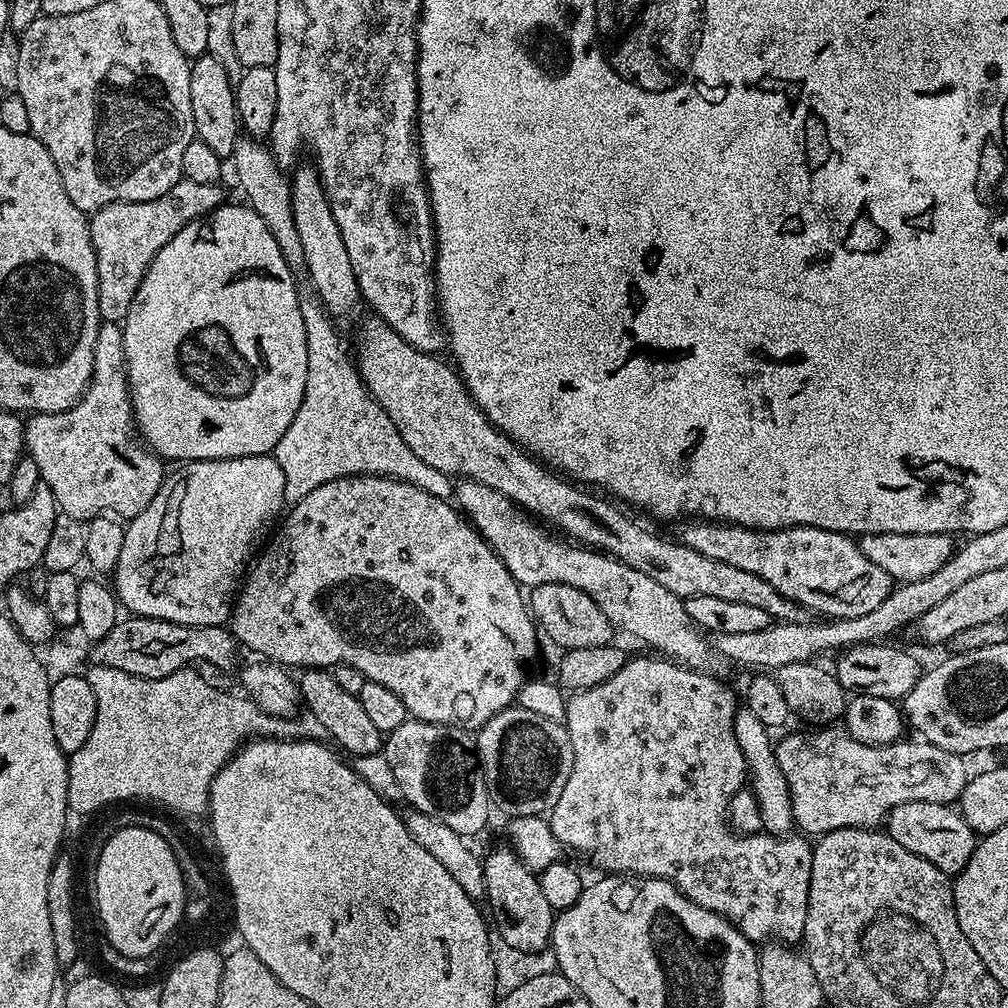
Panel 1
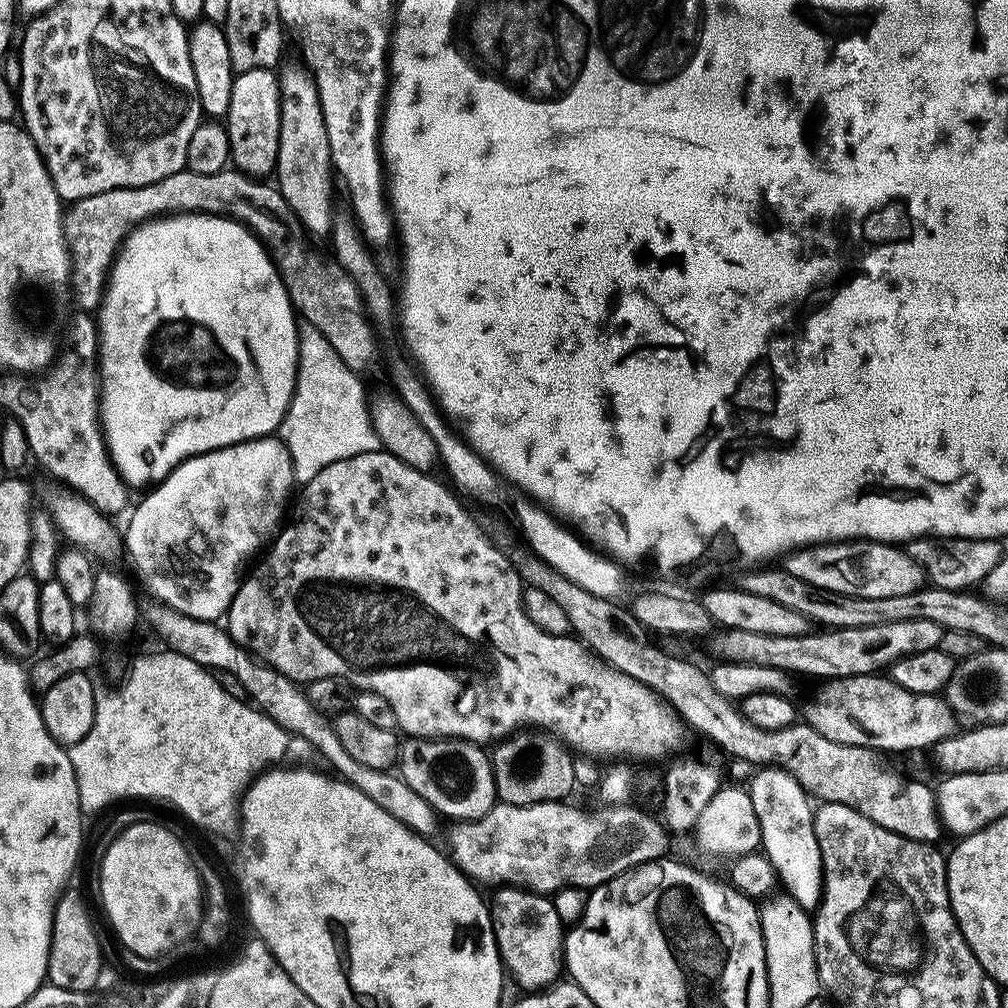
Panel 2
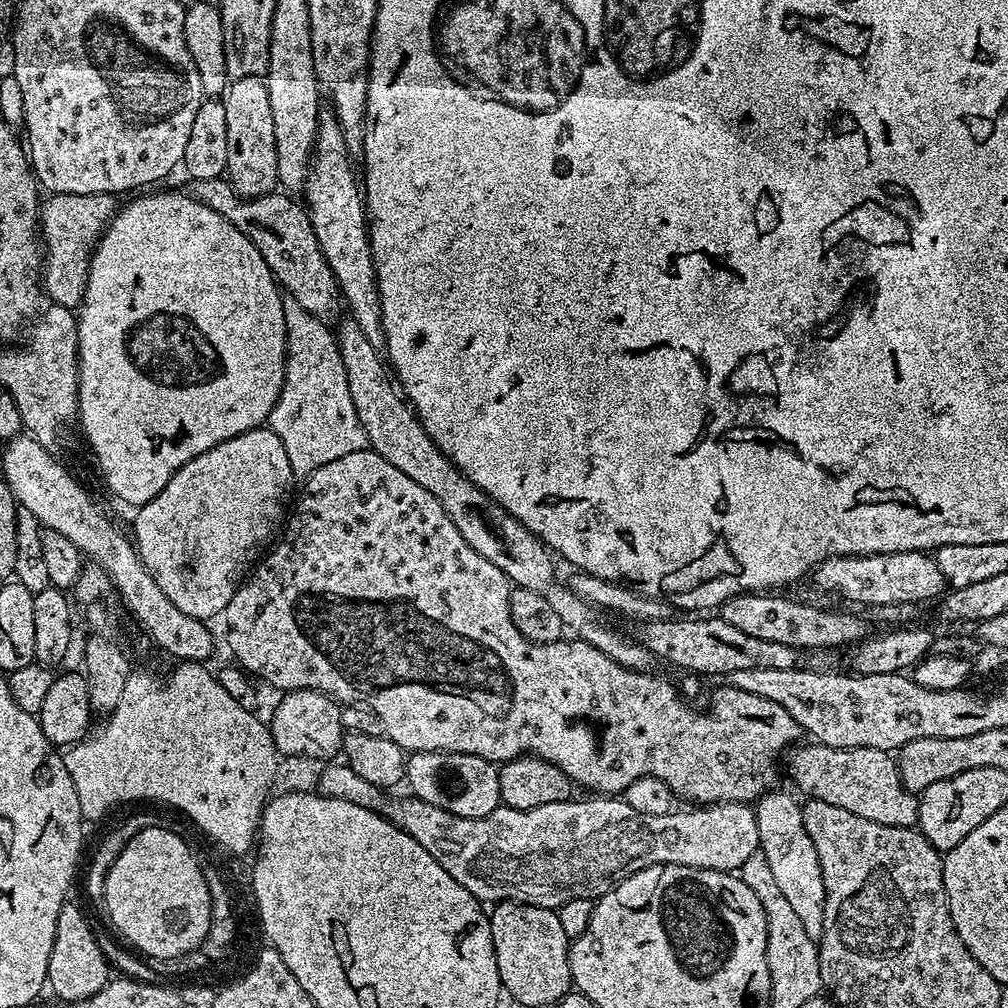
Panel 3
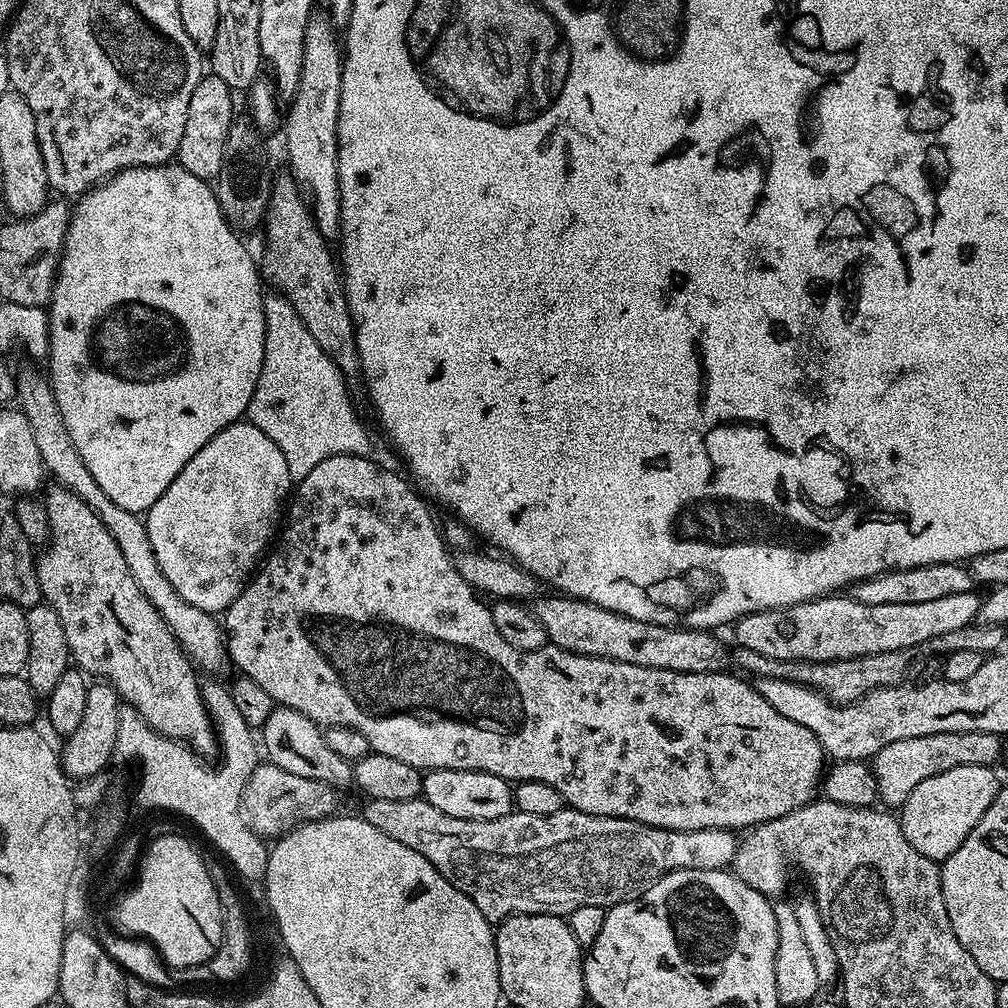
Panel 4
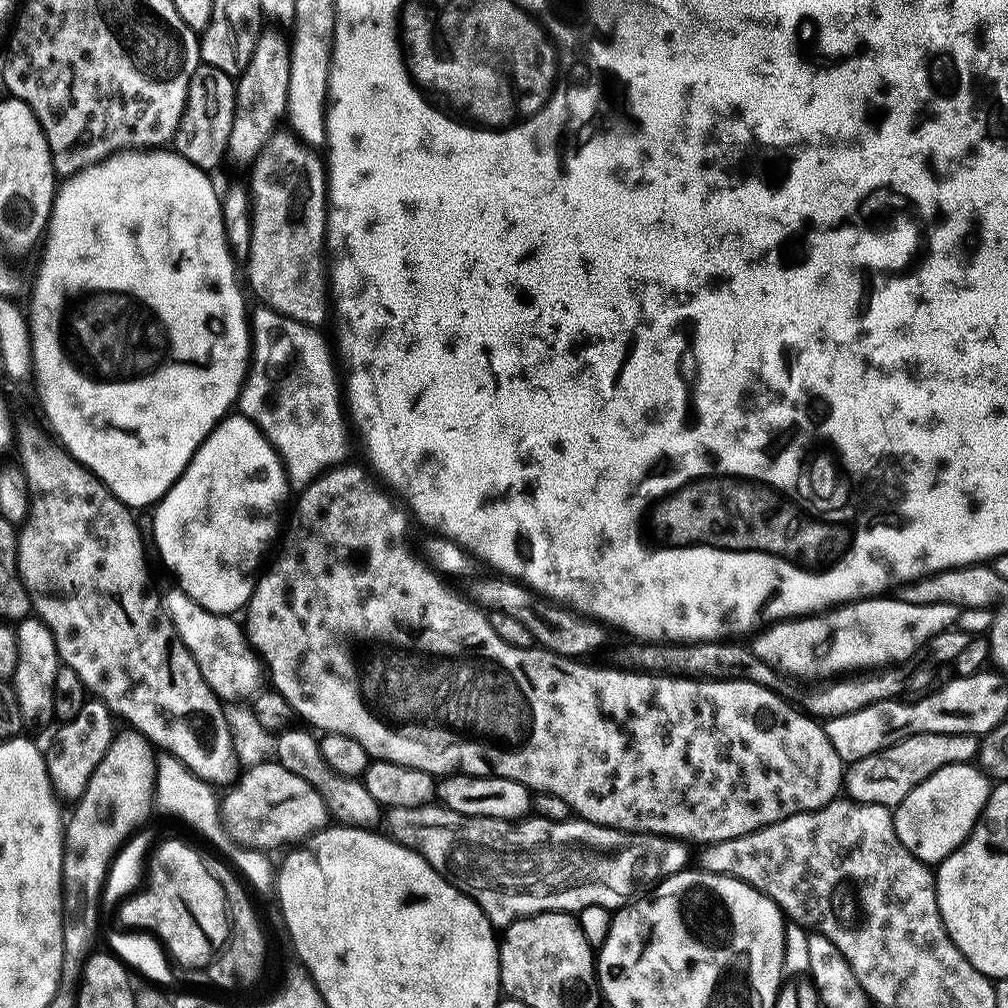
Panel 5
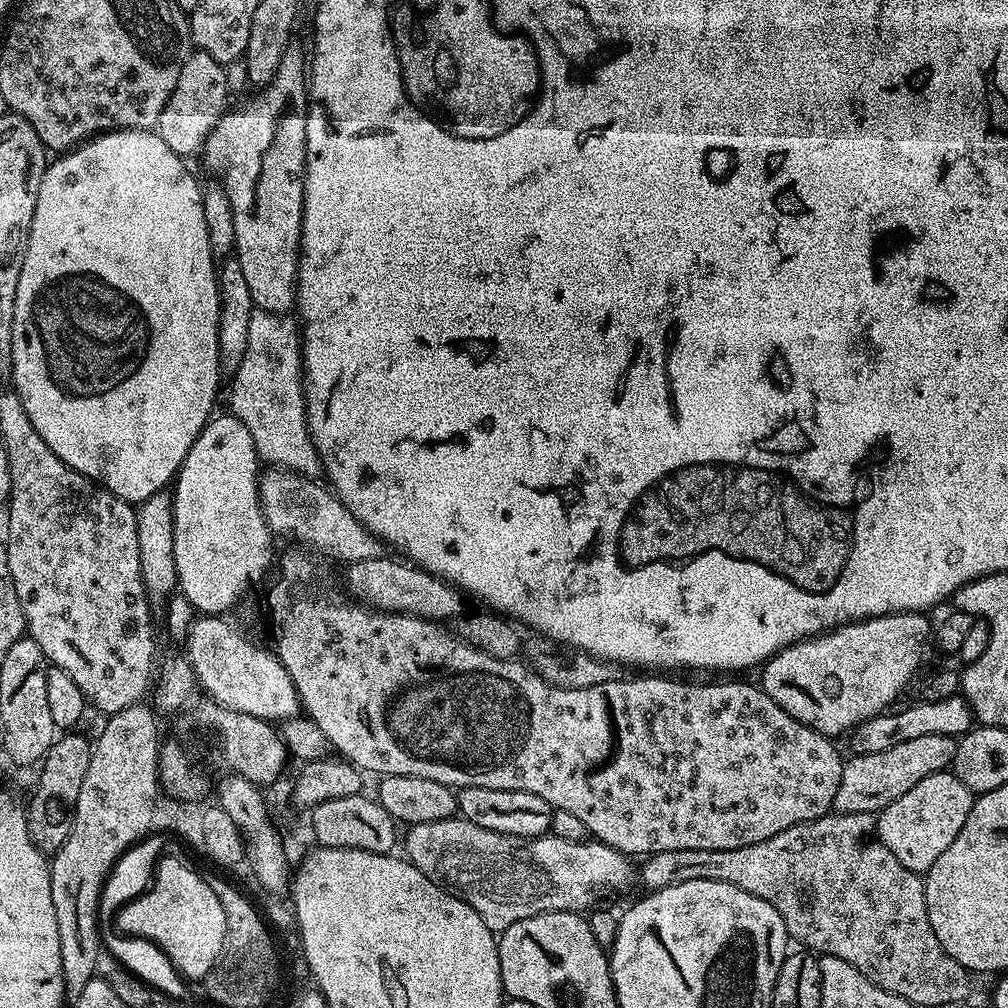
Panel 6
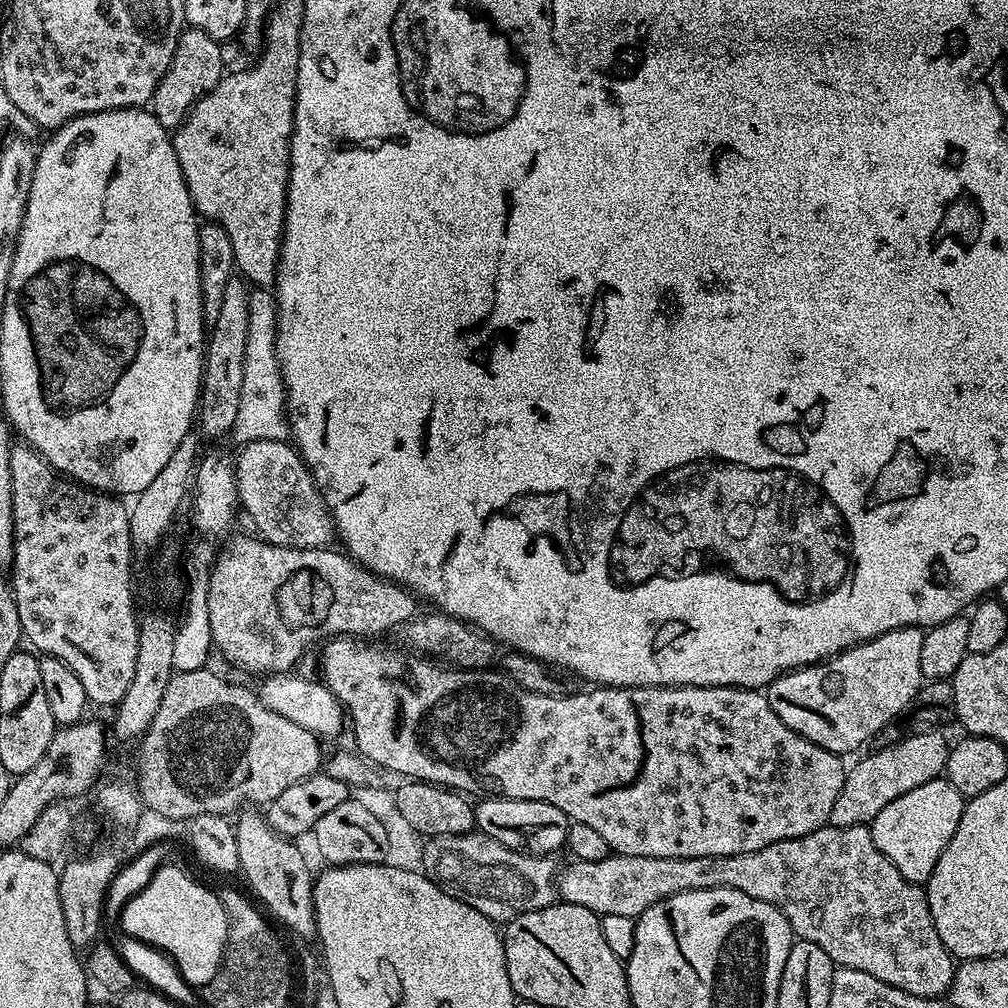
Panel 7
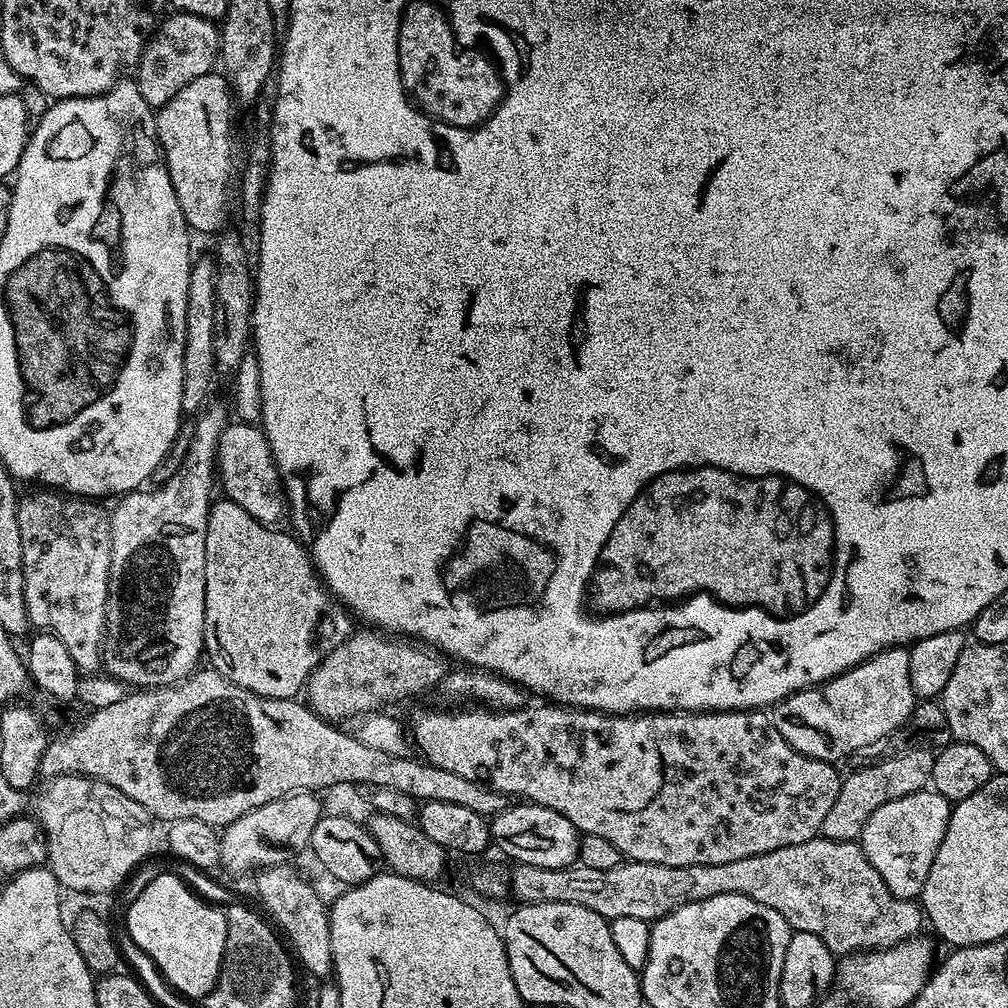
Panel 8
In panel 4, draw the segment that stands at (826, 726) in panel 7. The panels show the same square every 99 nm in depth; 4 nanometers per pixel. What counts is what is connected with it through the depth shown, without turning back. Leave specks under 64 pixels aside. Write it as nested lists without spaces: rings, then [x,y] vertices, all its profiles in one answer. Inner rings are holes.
[[[975,591],[946,594],[946,598],[906,606],[866,606],[848,594],[818,596],[785,608],[746,614],[734,625],[736,644],[774,659],[813,661],[850,659],[903,648],[912,650],[915,644],[927,645],[935,636],[973,623],[981,601],[976,595]]]

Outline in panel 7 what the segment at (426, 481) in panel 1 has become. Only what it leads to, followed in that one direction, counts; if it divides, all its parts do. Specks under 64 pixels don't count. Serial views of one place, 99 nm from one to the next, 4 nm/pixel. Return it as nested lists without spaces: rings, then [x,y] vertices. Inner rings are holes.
[[[252,290],[248,294],[250,318],[246,334],[246,362],[242,370],[242,398],[238,401],[238,418],[234,436],[240,442],[260,439],[287,441],[290,436],[284,379],[276,357],[276,301],[268,290]]]

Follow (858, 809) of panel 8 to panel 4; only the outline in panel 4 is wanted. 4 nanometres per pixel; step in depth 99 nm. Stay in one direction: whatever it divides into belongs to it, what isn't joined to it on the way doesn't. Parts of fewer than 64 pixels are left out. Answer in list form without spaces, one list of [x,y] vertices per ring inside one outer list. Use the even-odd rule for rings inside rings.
[[[970,730],[969,732],[943,732],[942,734],[922,734],[922,738],[902,738],[898,742],[890,742],[890,746],[882,746],[882,750],[878,750],[876,756],[871,757],[870,767],[874,778],[876,779],[876,791],[881,801],[885,800],[887,807],[892,810],[899,809],[906,802],[906,798],[910,798],[910,794],[914,794],[914,790],[918,786],[922,786],[922,782],[926,782],[926,778],[934,778],[934,774],[946,774],[946,770],[954,770],[954,766],[986,766],[993,767],[1000,756],[1001,737],[996,736],[993,732],[979,732],[978,730]]]

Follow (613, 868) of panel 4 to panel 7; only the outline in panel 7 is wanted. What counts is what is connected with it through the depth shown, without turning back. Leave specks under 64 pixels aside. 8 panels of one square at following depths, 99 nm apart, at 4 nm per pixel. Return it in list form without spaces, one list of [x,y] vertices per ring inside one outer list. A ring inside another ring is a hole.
[[[473,830],[461,836],[434,836],[424,845],[424,867],[422,869],[429,880],[451,891],[462,902],[474,906],[485,918],[493,922],[507,922],[515,916],[521,916],[534,910],[548,908],[557,903],[556,877],[558,864],[552,856],[532,856],[530,853],[515,848],[502,846],[494,842],[485,832]]]

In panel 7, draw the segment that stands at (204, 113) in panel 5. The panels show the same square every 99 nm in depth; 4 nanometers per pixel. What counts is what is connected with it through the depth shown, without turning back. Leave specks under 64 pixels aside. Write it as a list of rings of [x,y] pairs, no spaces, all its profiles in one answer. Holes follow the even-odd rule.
[[[188,28],[180,36],[178,50],[174,50],[174,58],[170,62],[166,74],[158,82],[158,86],[154,90],[150,101],[150,111],[163,128],[169,130],[179,128],[180,123],[188,117],[188,111],[195,106],[207,92],[213,92],[220,84],[220,80],[226,75],[226,67],[224,68],[224,52],[220,48],[223,48],[221,41],[210,38],[210,34],[206,34],[197,28]]]

